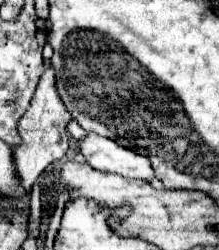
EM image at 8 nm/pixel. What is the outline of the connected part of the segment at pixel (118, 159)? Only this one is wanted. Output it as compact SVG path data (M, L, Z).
M88 133L84 139L78 141L78 145L86 163L98 171L118 173L142 181L150 181L154 177L148 157L124 149L122 145L118 145L108 137L100 137L98 133Z

